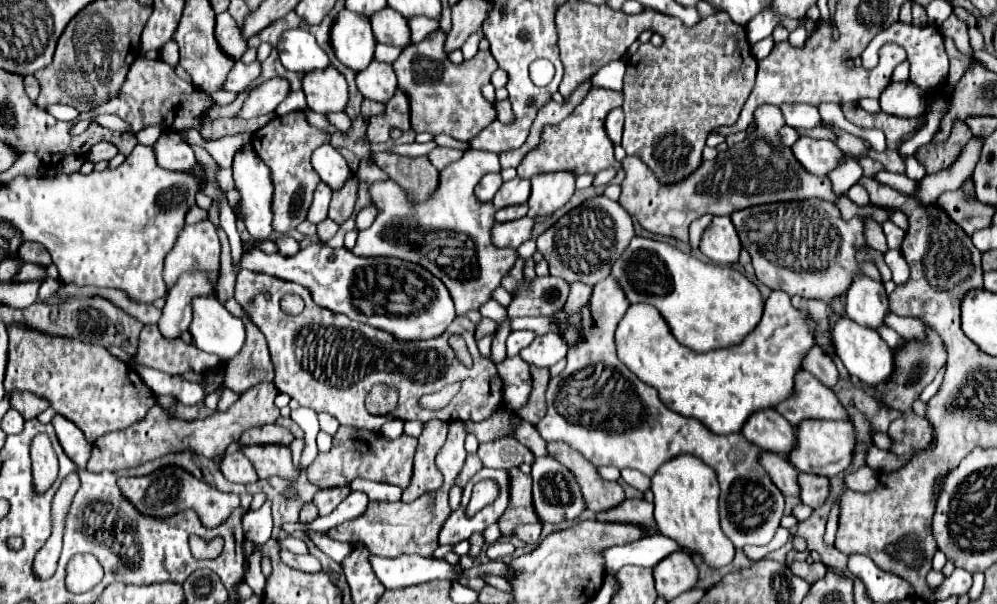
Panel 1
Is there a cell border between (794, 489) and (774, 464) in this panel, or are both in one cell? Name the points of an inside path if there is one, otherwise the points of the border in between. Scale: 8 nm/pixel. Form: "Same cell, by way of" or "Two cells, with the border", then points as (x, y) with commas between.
Same cell, by way of (786, 474)

